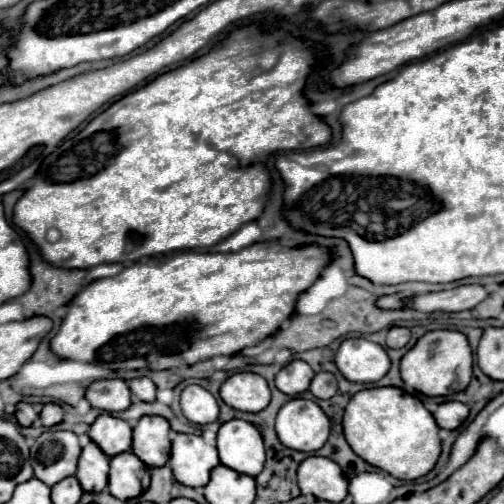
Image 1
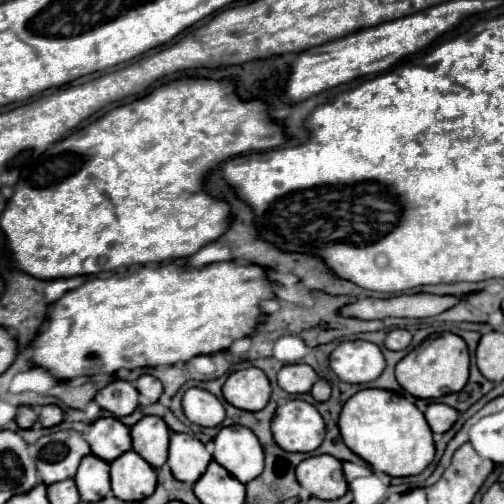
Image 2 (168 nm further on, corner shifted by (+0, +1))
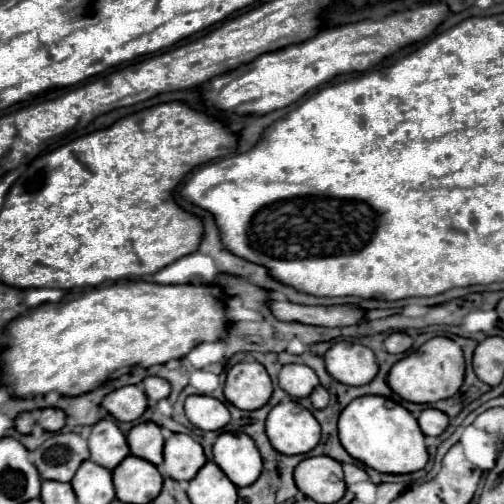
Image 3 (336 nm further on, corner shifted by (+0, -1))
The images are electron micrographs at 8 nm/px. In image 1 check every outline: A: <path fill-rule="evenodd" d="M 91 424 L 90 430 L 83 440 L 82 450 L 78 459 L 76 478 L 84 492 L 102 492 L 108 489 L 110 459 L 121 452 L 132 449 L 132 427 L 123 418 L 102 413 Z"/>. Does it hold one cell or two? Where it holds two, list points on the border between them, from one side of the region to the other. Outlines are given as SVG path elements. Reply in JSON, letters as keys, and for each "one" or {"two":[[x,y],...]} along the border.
{"A":{"two":[[85,438],[89,438],[109,459]]}}

